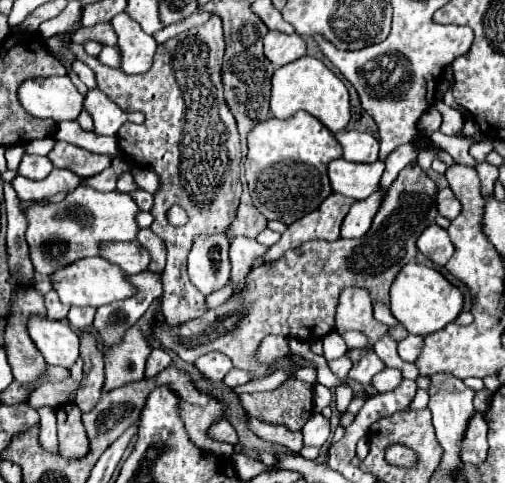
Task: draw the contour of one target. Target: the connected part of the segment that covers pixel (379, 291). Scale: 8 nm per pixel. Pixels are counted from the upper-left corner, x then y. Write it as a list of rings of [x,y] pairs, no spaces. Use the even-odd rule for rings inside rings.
[[[409,163],[389,189],[389,195],[377,211],[371,229],[359,239],[337,239],[337,241],[309,241],[301,247],[287,251],[279,261],[263,263],[249,273],[245,287],[233,293],[223,305],[213,311],[205,311],[203,317],[193,319],[185,325],[169,329],[159,315],[153,327],[153,339],[163,349],[175,351],[183,361],[195,363],[197,357],[209,351],[221,351],[231,357],[237,369],[245,369],[263,377],[271,369],[289,367],[289,359],[281,359],[271,367],[263,367],[255,361],[255,349],[263,337],[277,333],[299,341],[315,343],[335,329],[337,299],[345,287],[367,289],[373,303],[389,305],[389,289],[403,265],[417,255],[417,237],[423,225],[429,227],[437,217],[437,185],[417,165]]]

